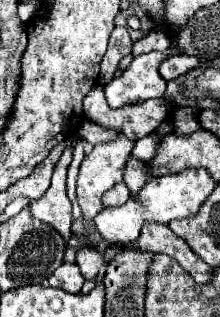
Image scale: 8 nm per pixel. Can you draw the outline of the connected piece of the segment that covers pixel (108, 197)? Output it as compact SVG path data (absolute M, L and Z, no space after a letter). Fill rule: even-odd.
M118 183L114 185L110 191L106 191L102 195L102 209L108 209L108 207L120 207L128 201L128 187L124 187L124 183Z

